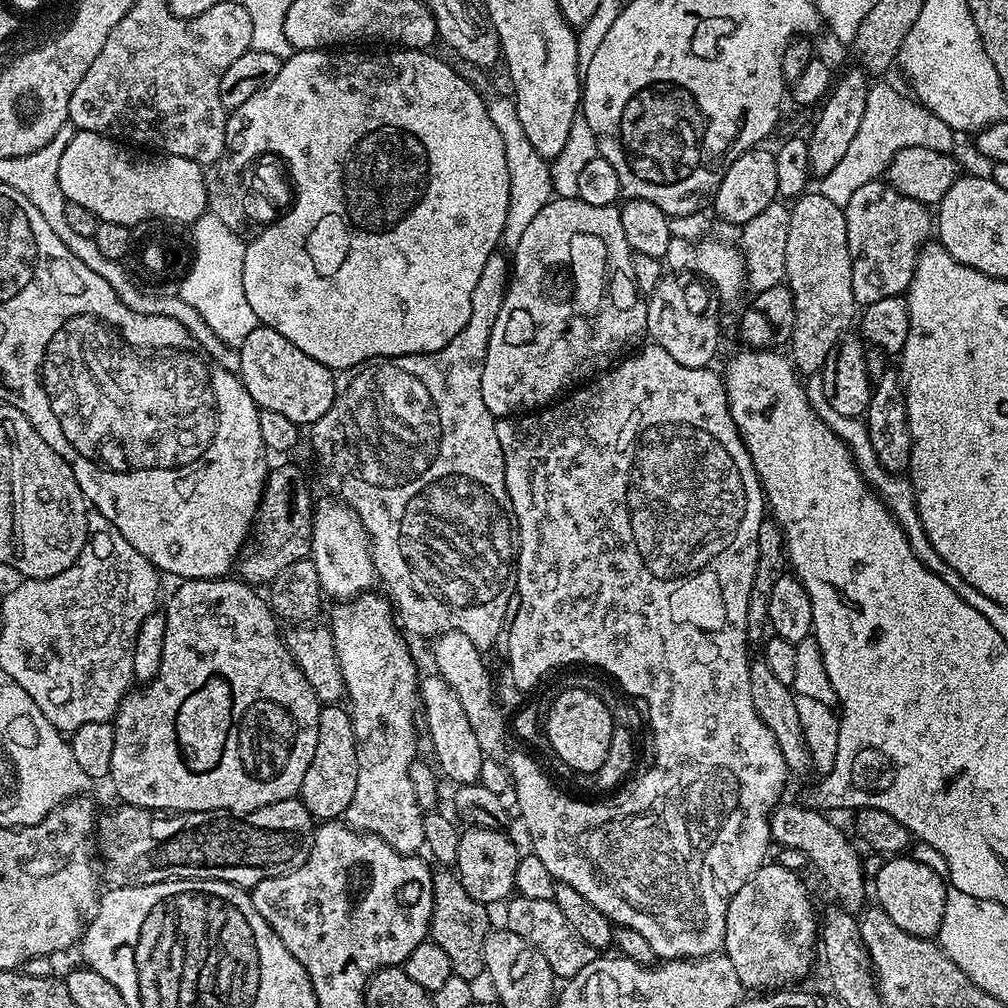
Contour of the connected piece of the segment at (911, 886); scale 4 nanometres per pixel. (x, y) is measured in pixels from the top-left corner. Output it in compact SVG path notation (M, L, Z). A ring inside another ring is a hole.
M897 854L883 862L885 864L876 872L876 884L874 880L875 903L886 914L890 914L890 922L906 930L906 934L939 937L942 918L946 914L946 898L950 891L945 877L930 870L930 866L918 862L912 854Z

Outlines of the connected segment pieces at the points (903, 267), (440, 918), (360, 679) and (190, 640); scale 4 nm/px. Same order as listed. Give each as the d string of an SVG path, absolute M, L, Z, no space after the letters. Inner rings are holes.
M883 179L871 180L854 190L850 202L842 207L857 305L867 306L882 298L907 293L920 250L934 232L933 213L914 198L906 198L906 194L894 190Z
M440 866L432 874L432 893L436 901L432 907L432 923L430 925L430 939L446 954L450 954L452 975L461 976L467 980L479 981L479 976L485 971L484 966L484 939L490 931L488 925L489 909L485 905L474 902L470 894L462 886L455 871Z
M361 594L347 602L337 603L330 621L332 637L336 643L337 662L340 664L344 683L346 707L352 718L358 750L358 786L354 786L354 798L350 798L350 806L344 811L343 819L348 827L357 832L374 834L385 840L394 850L416 854L425 847L425 813L415 797L414 783L410 778L410 766L418 758L416 724L418 728L418 713L422 708L418 691L421 677L416 676L416 660L412 657L407 642L403 640L405 637L398 627L393 605L383 595L372 595Z
M217 578L214 580L184 580L172 592L172 597L168 600L168 608L163 609L166 618L166 634L162 642L162 662L158 666L158 674L153 680L147 681L143 685L141 692L132 690L125 695L124 700L118 706L116 715L111 721L114 730L114 751L110 757L110 784L116 787L119 798L125 804L132 804L135 808L150 808L159 810L164 814L179 814L181 812L230 812L233 814L243 814L245 812L253 812L262 806L270 806L274 802L282 802L283 800L291 800L299 793L302 786L302 778L306 778L306 769L310 766L310 758L314 758L314 746L318 746L318 714L320 713L322 702L314 694L314 690L310 686L310 682L306 682L306 674L302 674L300 667L294 662L294 658L290 654L285 637L282 635L281 625L278 623L278 617L275 612L268 606L267 599L263 595L260 596L255 587L251 584L244 583L239 578Z

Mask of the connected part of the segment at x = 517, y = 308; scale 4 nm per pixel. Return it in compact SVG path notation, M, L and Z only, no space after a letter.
M553 197L532 216L516 244L516 260L510 264L508 293L502 302L502 310L498 310L498 322L494 322L494 330L490 330L490 346L486 350L486 362L482 370L482 402L486 402L486 410L497 418L515 416L539 410L563 397L569 390L575 389L581 382L595 378L601 372L611 369L633 347L632 343L647 333L646 310L648 305L645 297L636 286L634 269L631 265L632 247L626 242L626 230L622 230L621 212L617 205L592 205L580 198L562 199Z

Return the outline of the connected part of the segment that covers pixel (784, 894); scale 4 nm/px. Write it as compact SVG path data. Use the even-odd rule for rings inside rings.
M765 862L746 882L742 890L730 898L726 910L726 938L723 955L730 958L730 966L738 973L745 989L784 990L800 980L812 968L812 959L818 956L818 914L812 909L808 888L800 881L800 872L786 870L778 862Z

